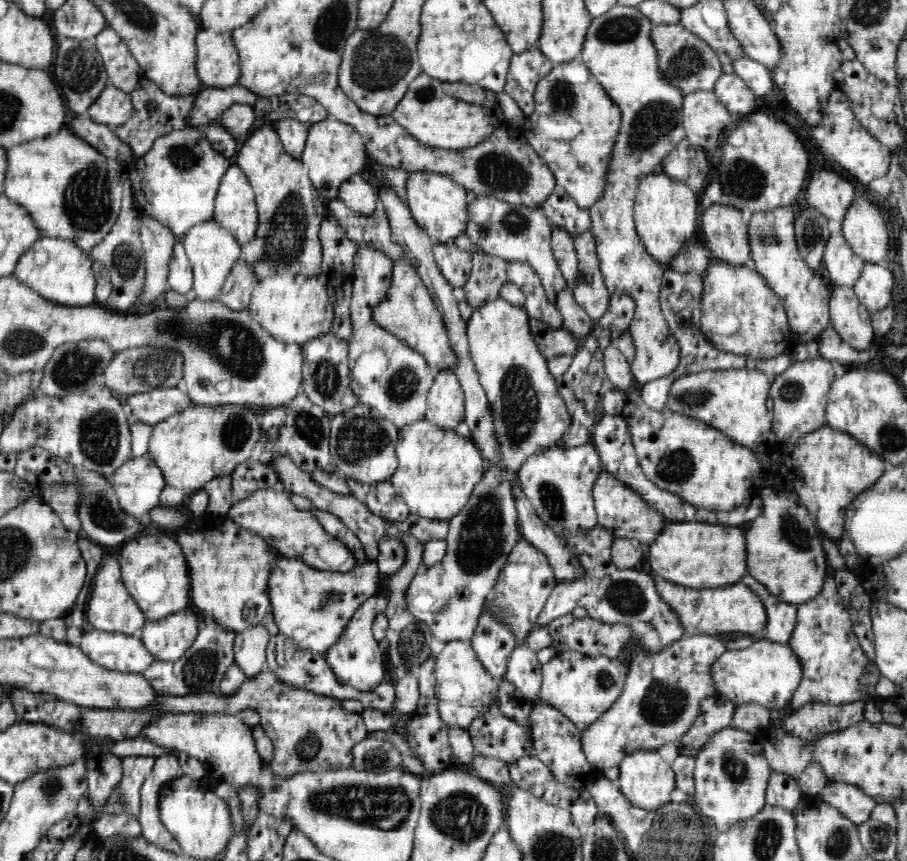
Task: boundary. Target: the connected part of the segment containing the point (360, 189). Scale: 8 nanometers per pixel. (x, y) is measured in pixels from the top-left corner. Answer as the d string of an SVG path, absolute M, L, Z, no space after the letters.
M354 174L344 181L338 189L337 197L342 200L350 210L358 214L370 216L376 212L379 198L377 187L364 174Z

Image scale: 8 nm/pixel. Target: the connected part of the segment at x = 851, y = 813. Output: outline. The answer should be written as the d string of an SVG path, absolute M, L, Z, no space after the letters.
M830 781L817 796L857 825L870 819L870 813L876 806L876 803L868 795L862 793L862 790L858 789L858 787L842 782Z

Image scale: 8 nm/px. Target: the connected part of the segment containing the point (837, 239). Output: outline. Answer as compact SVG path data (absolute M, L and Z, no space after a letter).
M834 232L830 236L823 252L823 259L823 268L834 285L848 288L855 286L864 261L850 250L850 245L842 238L842 234Z

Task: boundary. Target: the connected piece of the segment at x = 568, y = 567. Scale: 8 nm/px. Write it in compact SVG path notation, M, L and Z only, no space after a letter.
M514 481L513 492L520 519L521 536L547 556L556 583L572 583L584 579L586 569L582 561L535 513L535 508L527 500L518 481Z

